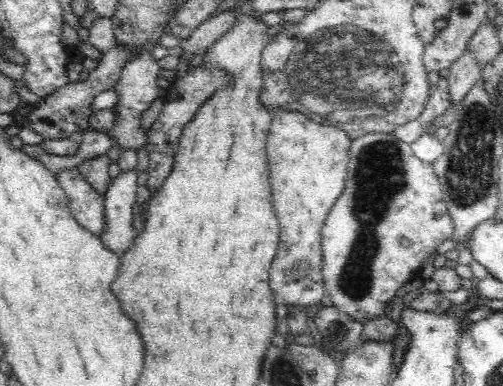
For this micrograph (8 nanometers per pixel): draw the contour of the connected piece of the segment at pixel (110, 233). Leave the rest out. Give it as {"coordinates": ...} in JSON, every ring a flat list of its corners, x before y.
{"coordinates":[[136,171,121,172,103,196,105,227,101,234,103,245,122,255,132,244,137,232,132,225,132,206,135,204]]}

